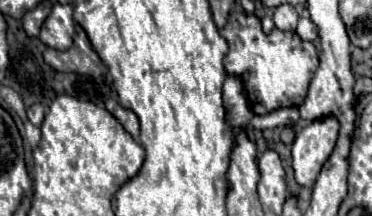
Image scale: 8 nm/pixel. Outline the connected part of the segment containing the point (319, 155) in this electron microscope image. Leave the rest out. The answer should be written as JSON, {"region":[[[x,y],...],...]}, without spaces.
{"region":[[[322,118],[302,128],[292,144],[292,168],[300,186],[312,188],[338,138],[336,118]]]}

